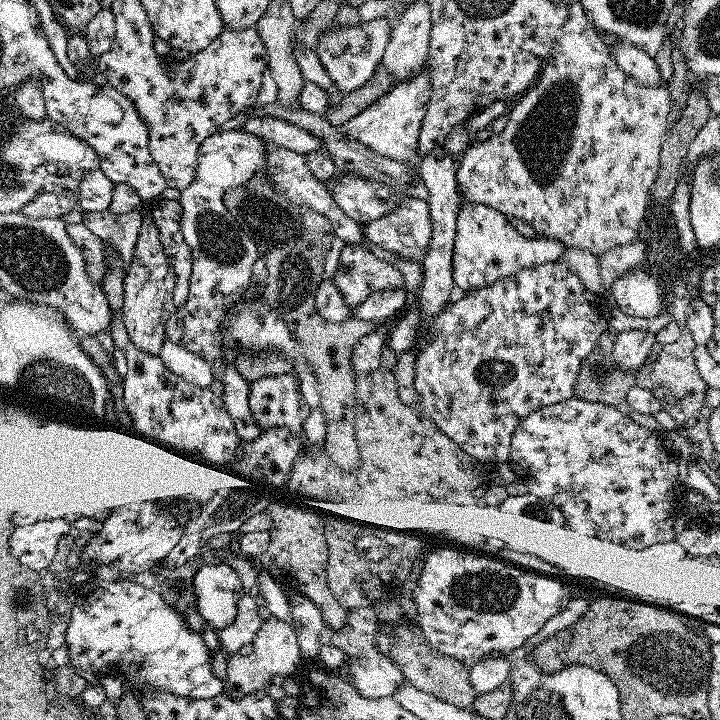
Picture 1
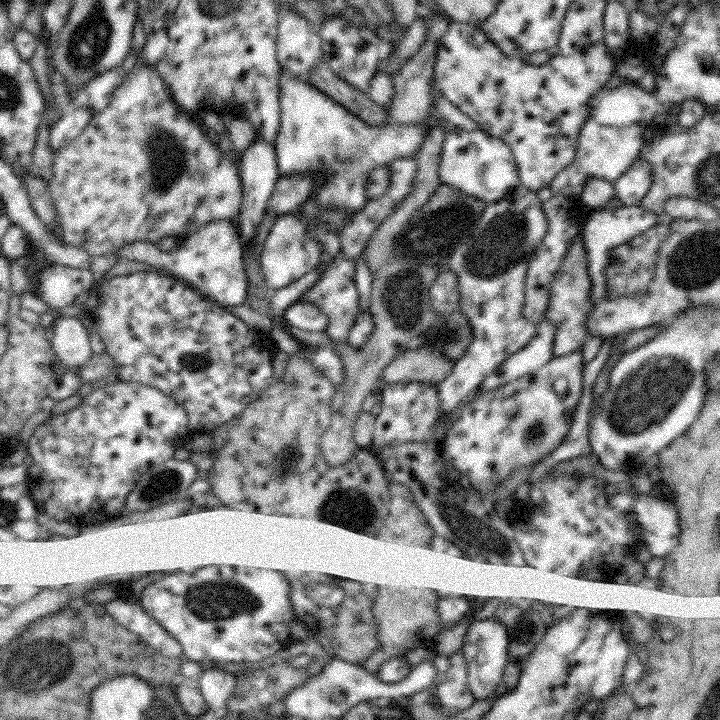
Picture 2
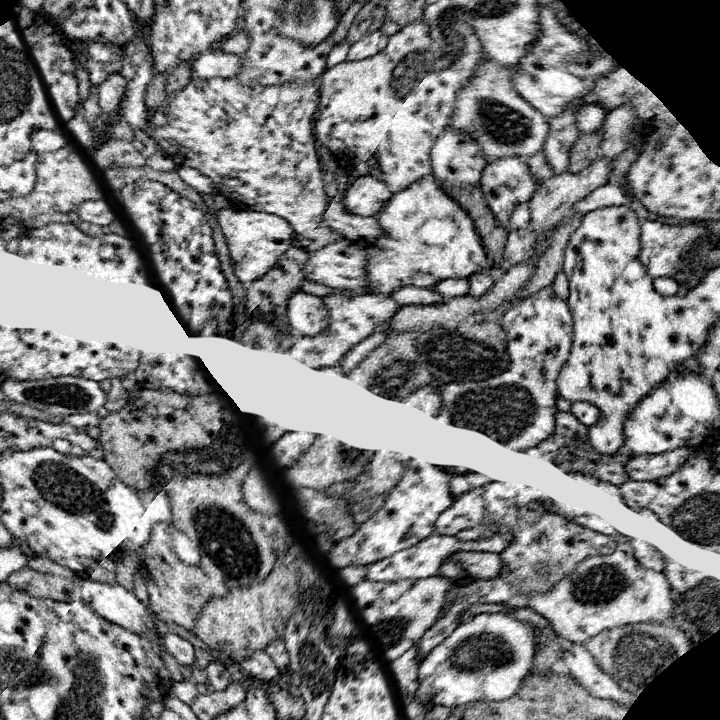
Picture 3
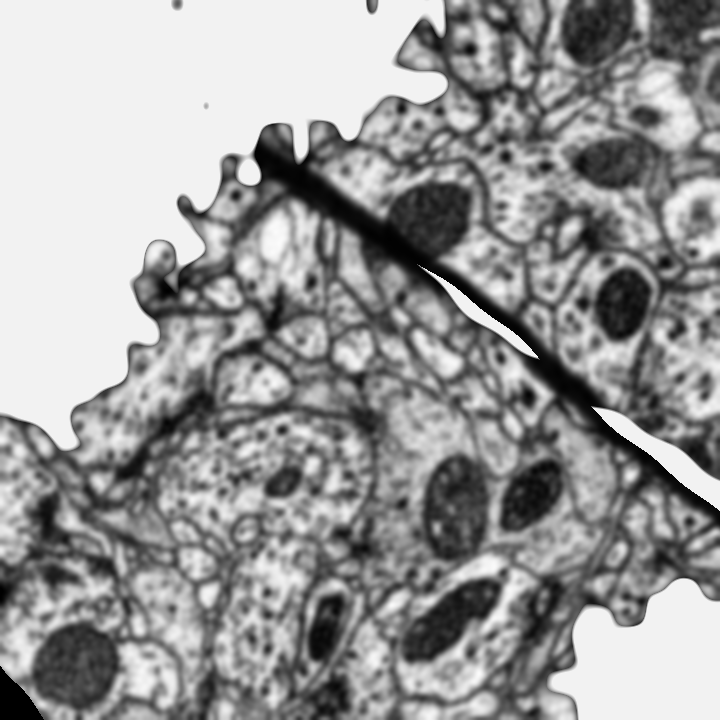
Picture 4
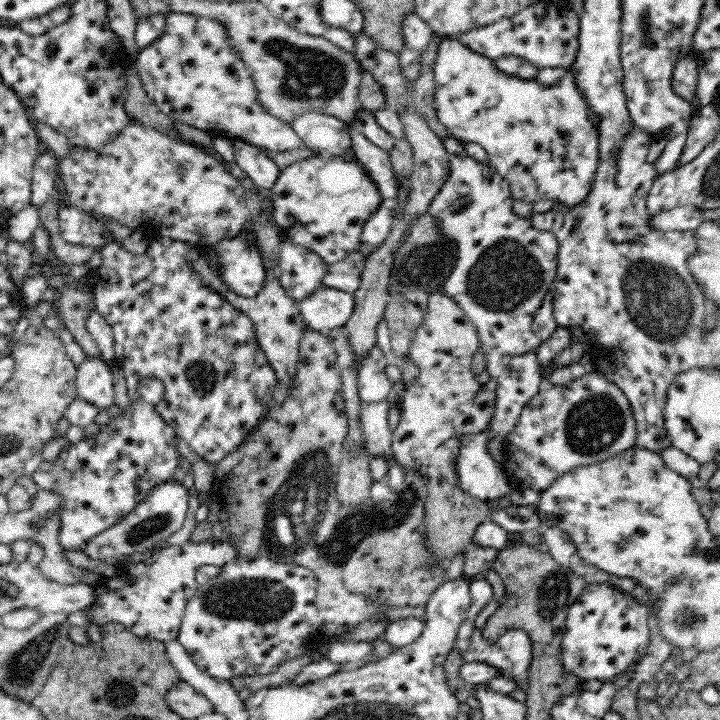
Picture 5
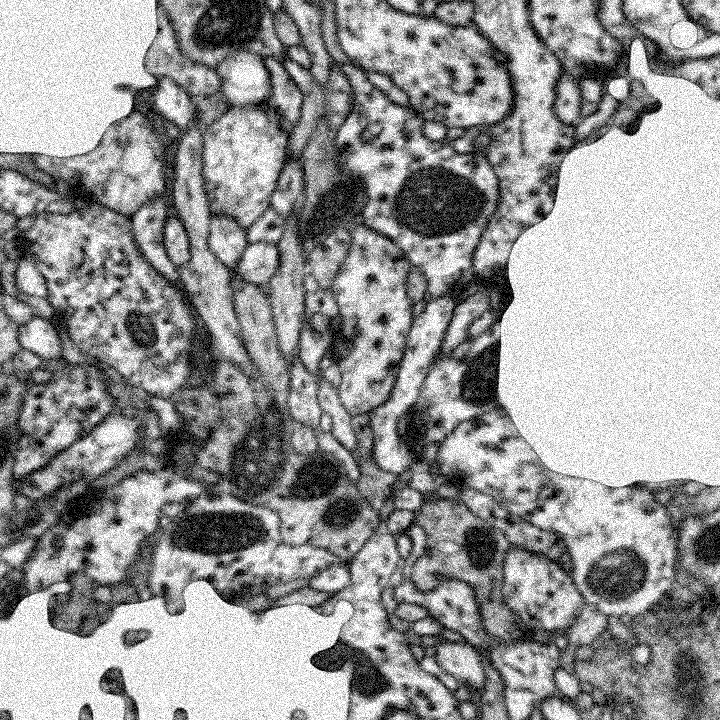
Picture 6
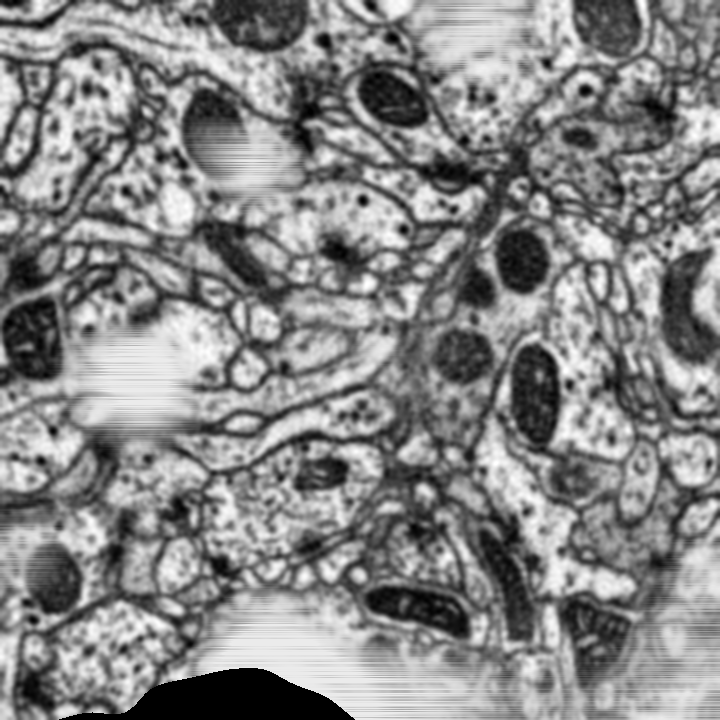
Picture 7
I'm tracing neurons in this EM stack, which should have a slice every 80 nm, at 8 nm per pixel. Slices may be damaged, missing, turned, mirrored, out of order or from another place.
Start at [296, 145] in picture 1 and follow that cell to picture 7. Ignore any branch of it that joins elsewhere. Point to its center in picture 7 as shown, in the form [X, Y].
[191, 344]

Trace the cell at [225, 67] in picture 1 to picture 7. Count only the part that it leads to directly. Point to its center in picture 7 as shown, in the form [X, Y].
[92, 97]

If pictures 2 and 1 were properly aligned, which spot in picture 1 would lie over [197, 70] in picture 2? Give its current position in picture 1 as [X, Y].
[512, 59]

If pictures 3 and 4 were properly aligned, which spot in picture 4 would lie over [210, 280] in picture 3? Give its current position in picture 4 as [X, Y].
[282, 426]

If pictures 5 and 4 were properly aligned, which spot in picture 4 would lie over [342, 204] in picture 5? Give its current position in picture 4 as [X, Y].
[293, 259]

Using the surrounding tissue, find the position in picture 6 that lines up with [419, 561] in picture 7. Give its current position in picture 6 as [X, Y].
[51, 415]

